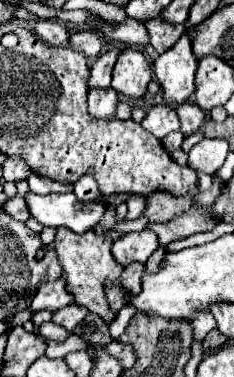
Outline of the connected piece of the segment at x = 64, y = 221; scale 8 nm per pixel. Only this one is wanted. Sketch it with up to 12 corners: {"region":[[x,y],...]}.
{"region":[[28,192],[32,216],[78,234],[104,218],[104,200]]}

